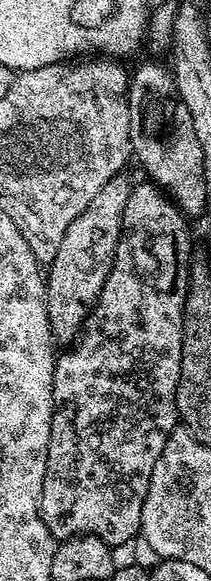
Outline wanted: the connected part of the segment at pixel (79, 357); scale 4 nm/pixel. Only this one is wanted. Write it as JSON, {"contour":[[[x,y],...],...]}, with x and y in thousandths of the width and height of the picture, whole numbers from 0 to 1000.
{"contour":[[[678,310],[678,315],[626,318],[621,336],[592,351],[583,367],[583,396],[564,401],[564,418],[545,429],[545,446],[526,456],[517,475],[498,482],[498,496],[479,496],[469,515],[431,534],[393,571],[365,583],[355,604],[336,609],[336,645],[318,651],[318,664],[336,673],[318,678],[318,699],[299,688],[265,690],[261,707],[242,718],[242,749],[232,750],[232,778],[223,780],[223,824],[194,840],[185,886],[204,892],[213,909],[270,929],[365,926],[384,919],[436,919],[474,926],[498,938],[531,943],[583,940],[621,924],[668,912],[668,881],[687,867],[687,854],[706,847],[706,819],[725,819],[725,799],[744,799],[744,785],[782,771],[782,757],[848,726],[848,706],[829,699],[839,661],[858,647],[858,592],[867,590],[867,532],[886,515],[886,489],[905,477],[905,396],[886,391],[891,370],[872,368],[730,313]]]}

